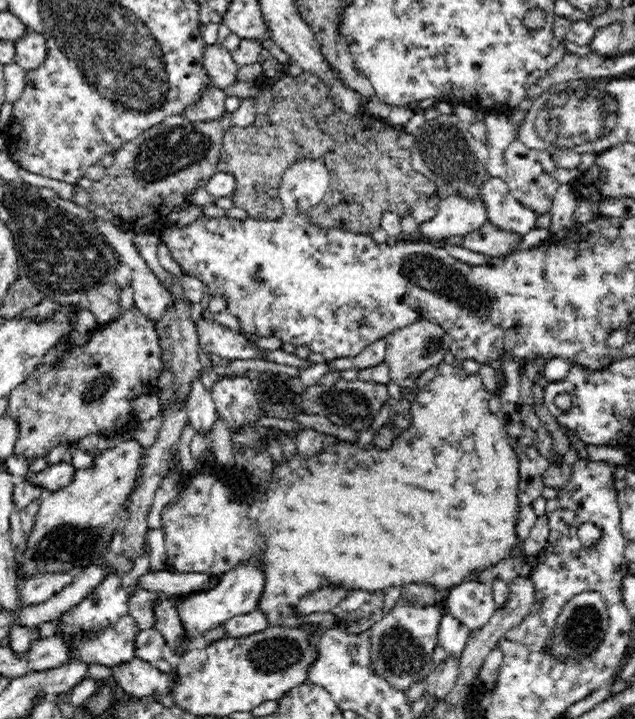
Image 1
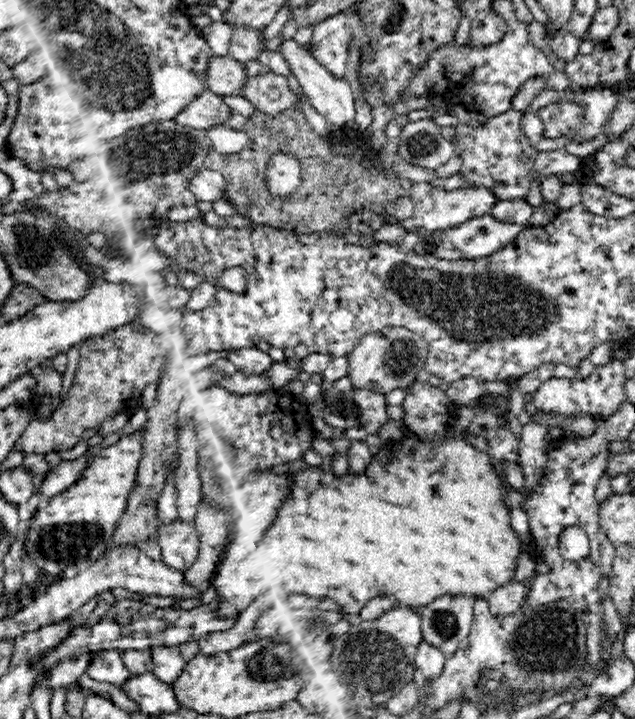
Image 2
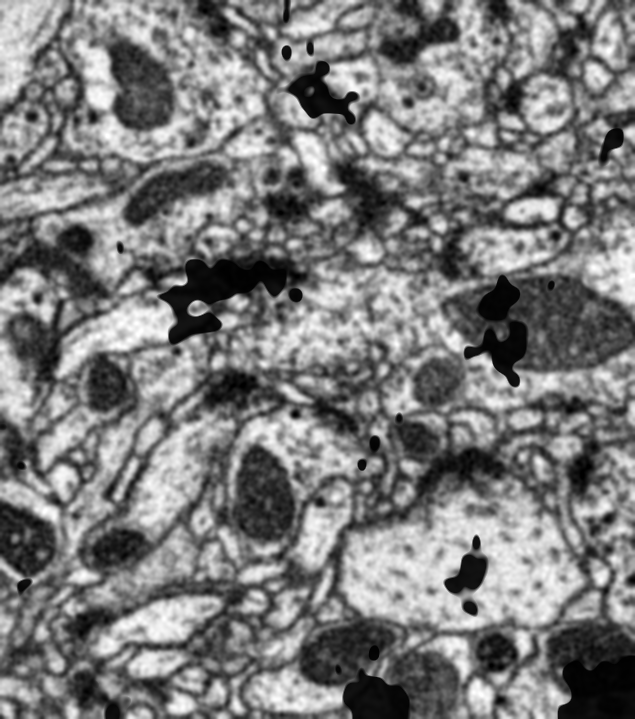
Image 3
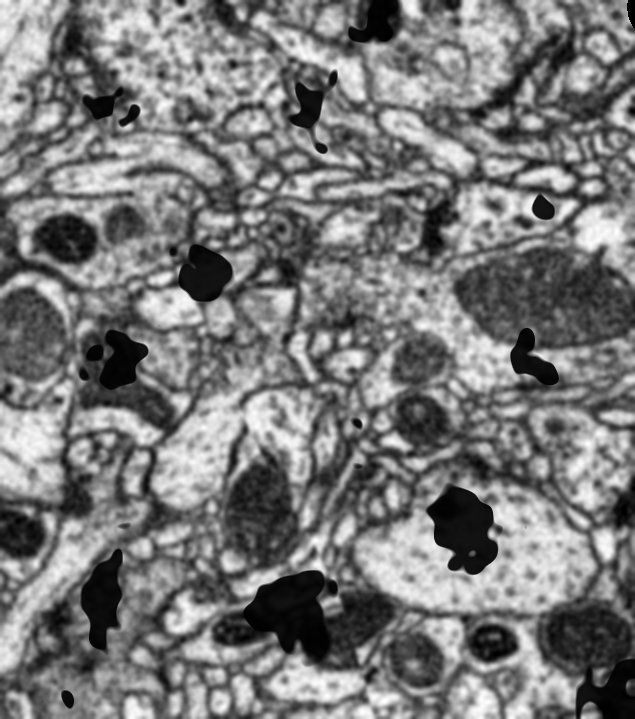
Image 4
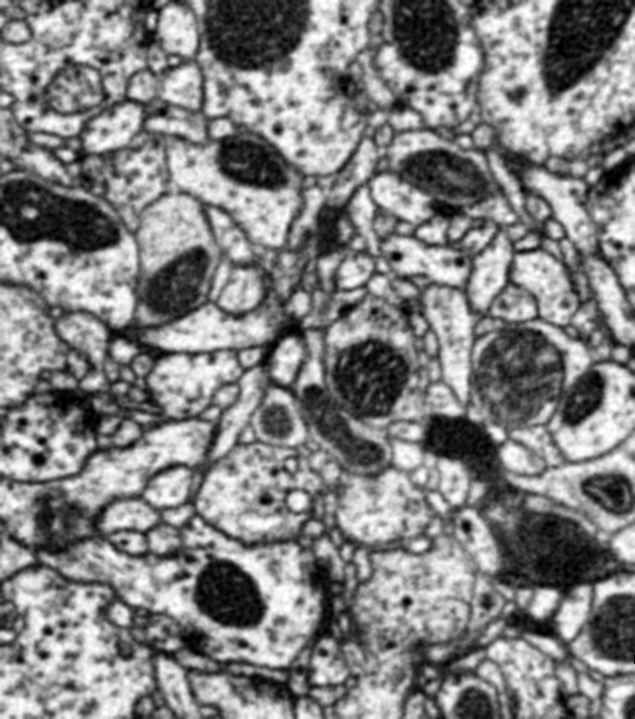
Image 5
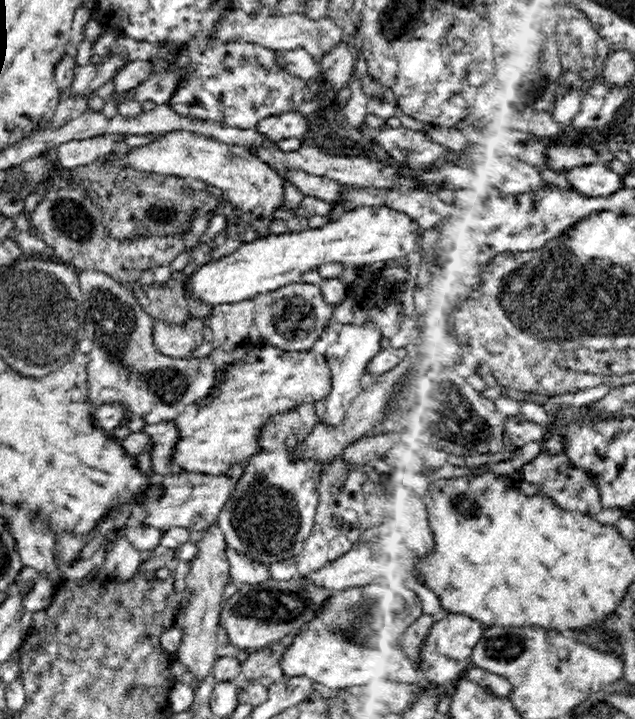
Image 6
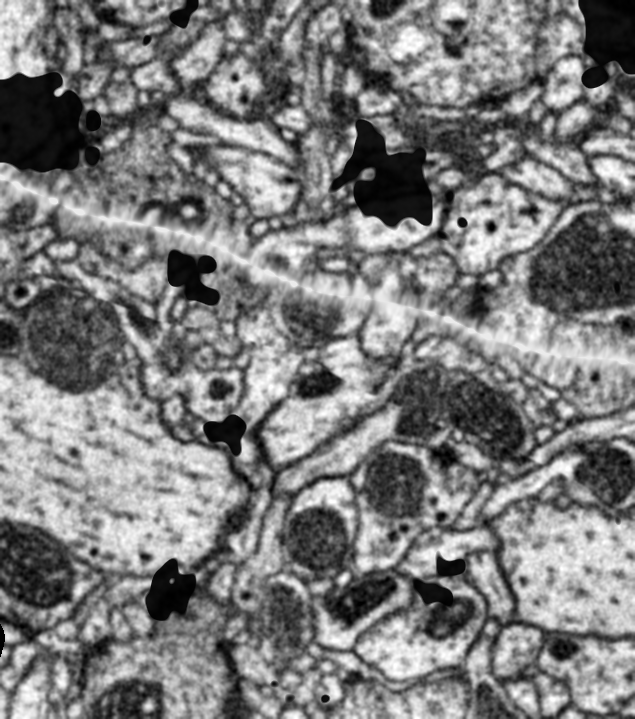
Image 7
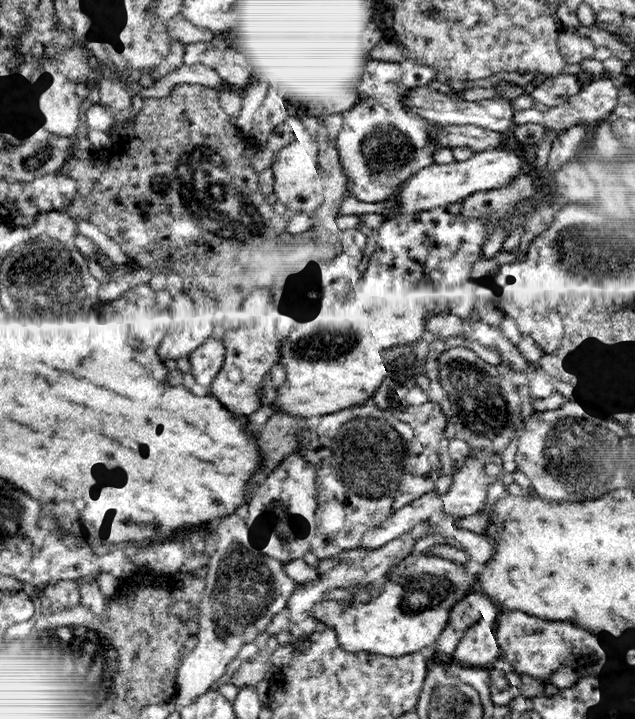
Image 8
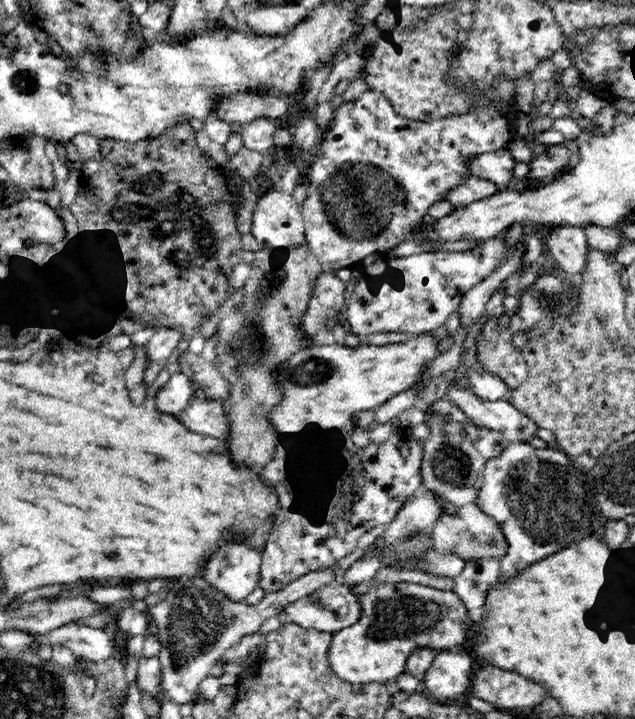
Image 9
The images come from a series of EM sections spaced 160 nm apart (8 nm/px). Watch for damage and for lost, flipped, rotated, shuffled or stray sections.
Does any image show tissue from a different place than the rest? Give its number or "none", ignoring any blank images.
5

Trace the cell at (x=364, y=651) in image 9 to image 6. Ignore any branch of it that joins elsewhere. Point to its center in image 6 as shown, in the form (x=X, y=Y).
(x=363, y=630)

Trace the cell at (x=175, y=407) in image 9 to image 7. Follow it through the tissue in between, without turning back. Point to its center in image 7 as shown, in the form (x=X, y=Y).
(x=212, y=394)

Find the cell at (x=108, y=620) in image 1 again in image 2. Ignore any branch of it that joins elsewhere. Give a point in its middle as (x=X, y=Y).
(x=108, y=666)

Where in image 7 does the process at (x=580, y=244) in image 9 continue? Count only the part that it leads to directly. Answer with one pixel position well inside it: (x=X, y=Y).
(x=530, y=174)

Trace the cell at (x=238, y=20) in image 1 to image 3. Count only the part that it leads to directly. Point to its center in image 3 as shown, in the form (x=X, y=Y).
(x=302, y=25)

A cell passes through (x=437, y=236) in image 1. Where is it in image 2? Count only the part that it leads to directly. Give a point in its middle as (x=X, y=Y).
(x=436, y=210)

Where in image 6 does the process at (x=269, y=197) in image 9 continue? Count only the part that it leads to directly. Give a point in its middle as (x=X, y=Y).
(x=257, y=188)

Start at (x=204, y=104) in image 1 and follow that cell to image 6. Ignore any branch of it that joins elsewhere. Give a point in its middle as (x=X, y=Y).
(x=288, y=125)

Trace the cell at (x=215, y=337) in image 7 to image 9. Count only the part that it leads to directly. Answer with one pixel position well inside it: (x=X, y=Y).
(x=199, y=371)

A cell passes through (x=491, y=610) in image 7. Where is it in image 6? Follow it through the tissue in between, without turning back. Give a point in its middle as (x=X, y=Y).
(x=418, y=537)

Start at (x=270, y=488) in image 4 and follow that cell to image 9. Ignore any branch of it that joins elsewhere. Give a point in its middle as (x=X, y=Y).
(x=236, y=570)

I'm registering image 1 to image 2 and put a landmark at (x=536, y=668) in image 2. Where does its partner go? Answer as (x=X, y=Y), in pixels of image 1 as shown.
(x=569, y=666)

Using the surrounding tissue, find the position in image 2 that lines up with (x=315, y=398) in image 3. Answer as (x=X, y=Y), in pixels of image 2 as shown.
(x=277, y=378)

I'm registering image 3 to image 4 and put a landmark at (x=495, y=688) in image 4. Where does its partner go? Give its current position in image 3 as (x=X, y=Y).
(x=511, y=714)

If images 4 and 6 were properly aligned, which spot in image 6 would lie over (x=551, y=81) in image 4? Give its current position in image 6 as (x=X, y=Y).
(x=570, y=77)

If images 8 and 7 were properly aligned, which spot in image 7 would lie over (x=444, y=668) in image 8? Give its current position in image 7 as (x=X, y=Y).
(x=498, y=684)

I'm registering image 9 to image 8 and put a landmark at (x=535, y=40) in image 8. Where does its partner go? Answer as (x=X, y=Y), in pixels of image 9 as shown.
(x=503, y=86)

